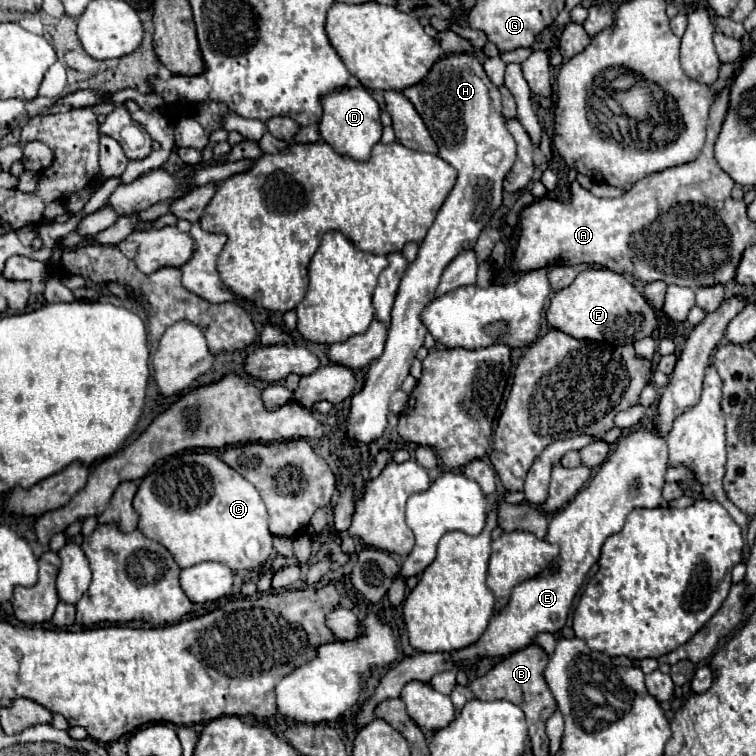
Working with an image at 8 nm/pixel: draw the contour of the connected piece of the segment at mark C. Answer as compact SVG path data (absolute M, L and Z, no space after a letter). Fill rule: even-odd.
M186 452L154 466L134 496L134 508L140 514L138 528L164 544L180 568L214 560L232 570L254 570L274 552L260 494L212 452Z

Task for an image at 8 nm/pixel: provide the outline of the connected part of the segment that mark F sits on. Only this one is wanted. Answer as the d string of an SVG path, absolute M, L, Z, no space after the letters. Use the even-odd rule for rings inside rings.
M582 270L576 280L554 294L550 308L546 312L546 322L550 328L560 330L572 338L608 342L614 346L634 344L640 338L652 334L658 326L656 312L648 306L642 290L622 274L612 270Z

